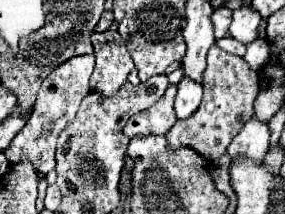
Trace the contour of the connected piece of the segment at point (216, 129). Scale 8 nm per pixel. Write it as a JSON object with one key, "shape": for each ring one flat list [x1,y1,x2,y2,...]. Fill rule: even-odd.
{"shape":[[215,44,207,56,207,70,203,74,203,102,199,110,187,118,177,120,175,126,165,134,169,148,189,146,207,160,219,160,243,124,253,116,253,102,259,92,259,74,249,68,249,64,233,54,221,52],[227,74,227,78,225,78]]}

